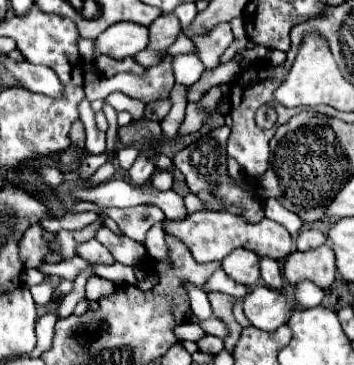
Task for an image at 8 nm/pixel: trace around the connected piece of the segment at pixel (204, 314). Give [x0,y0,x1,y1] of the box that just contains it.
[184,283,214,319]

